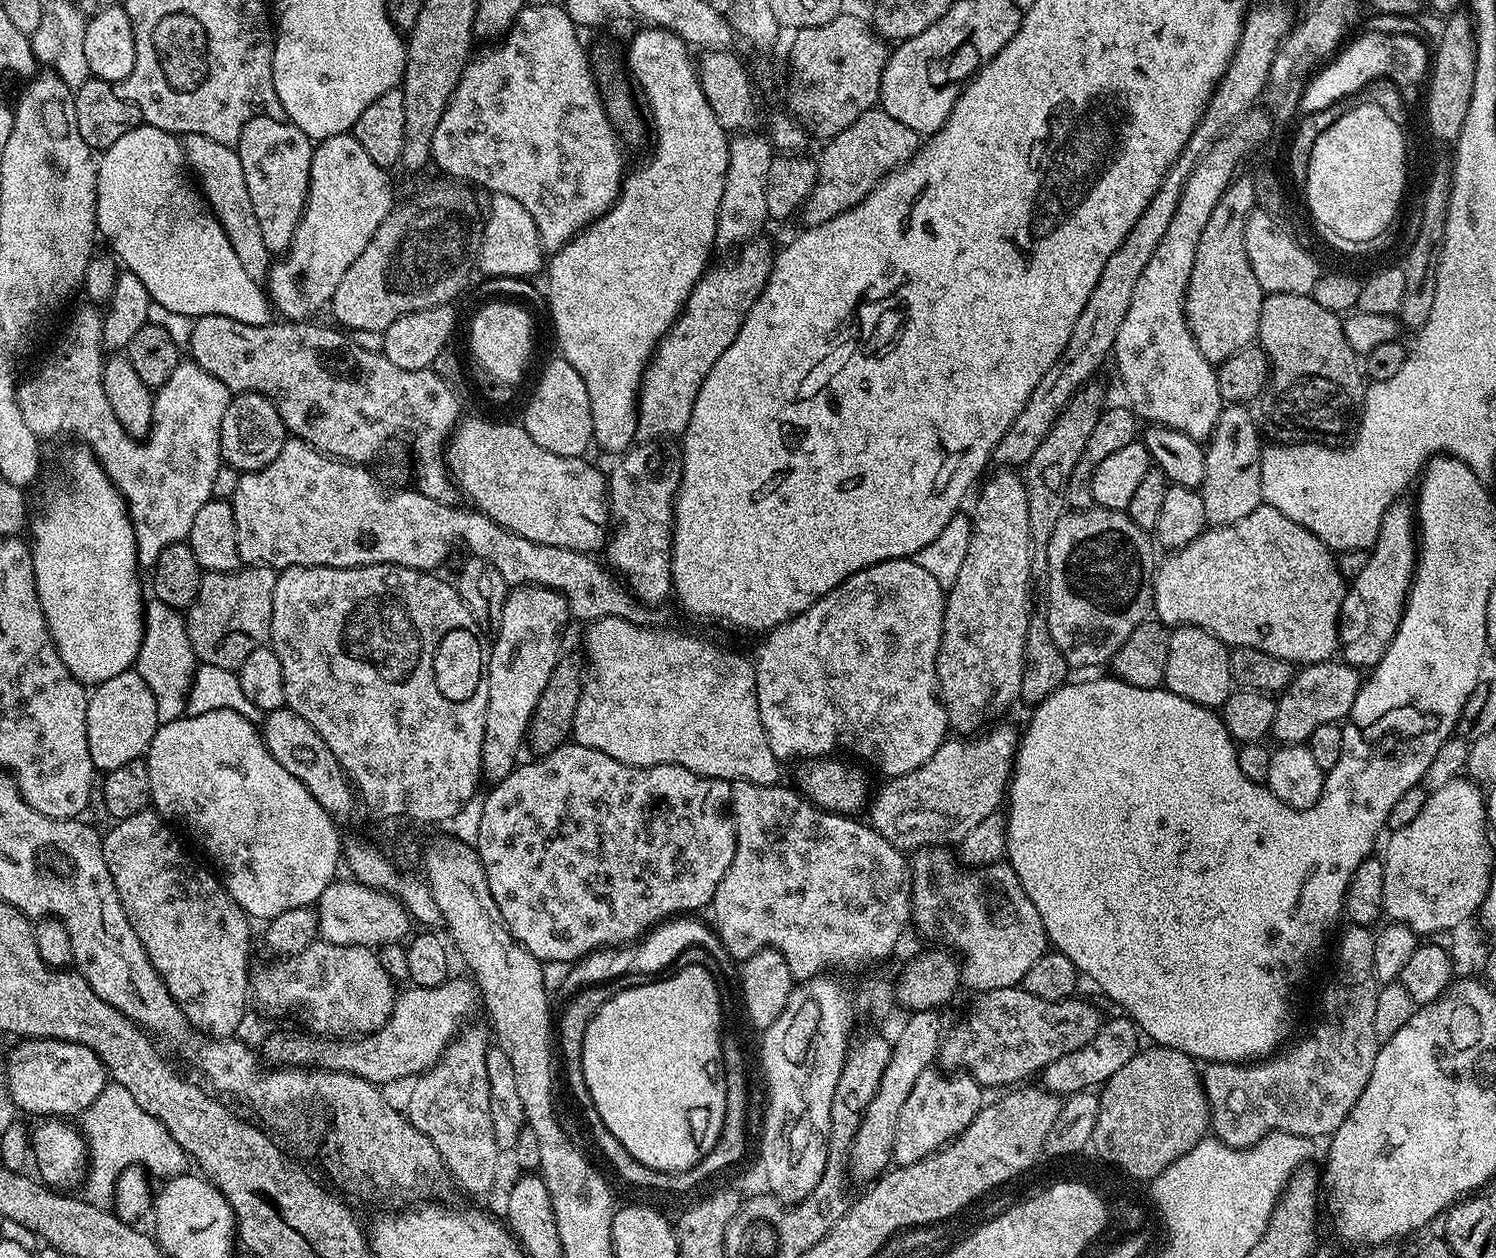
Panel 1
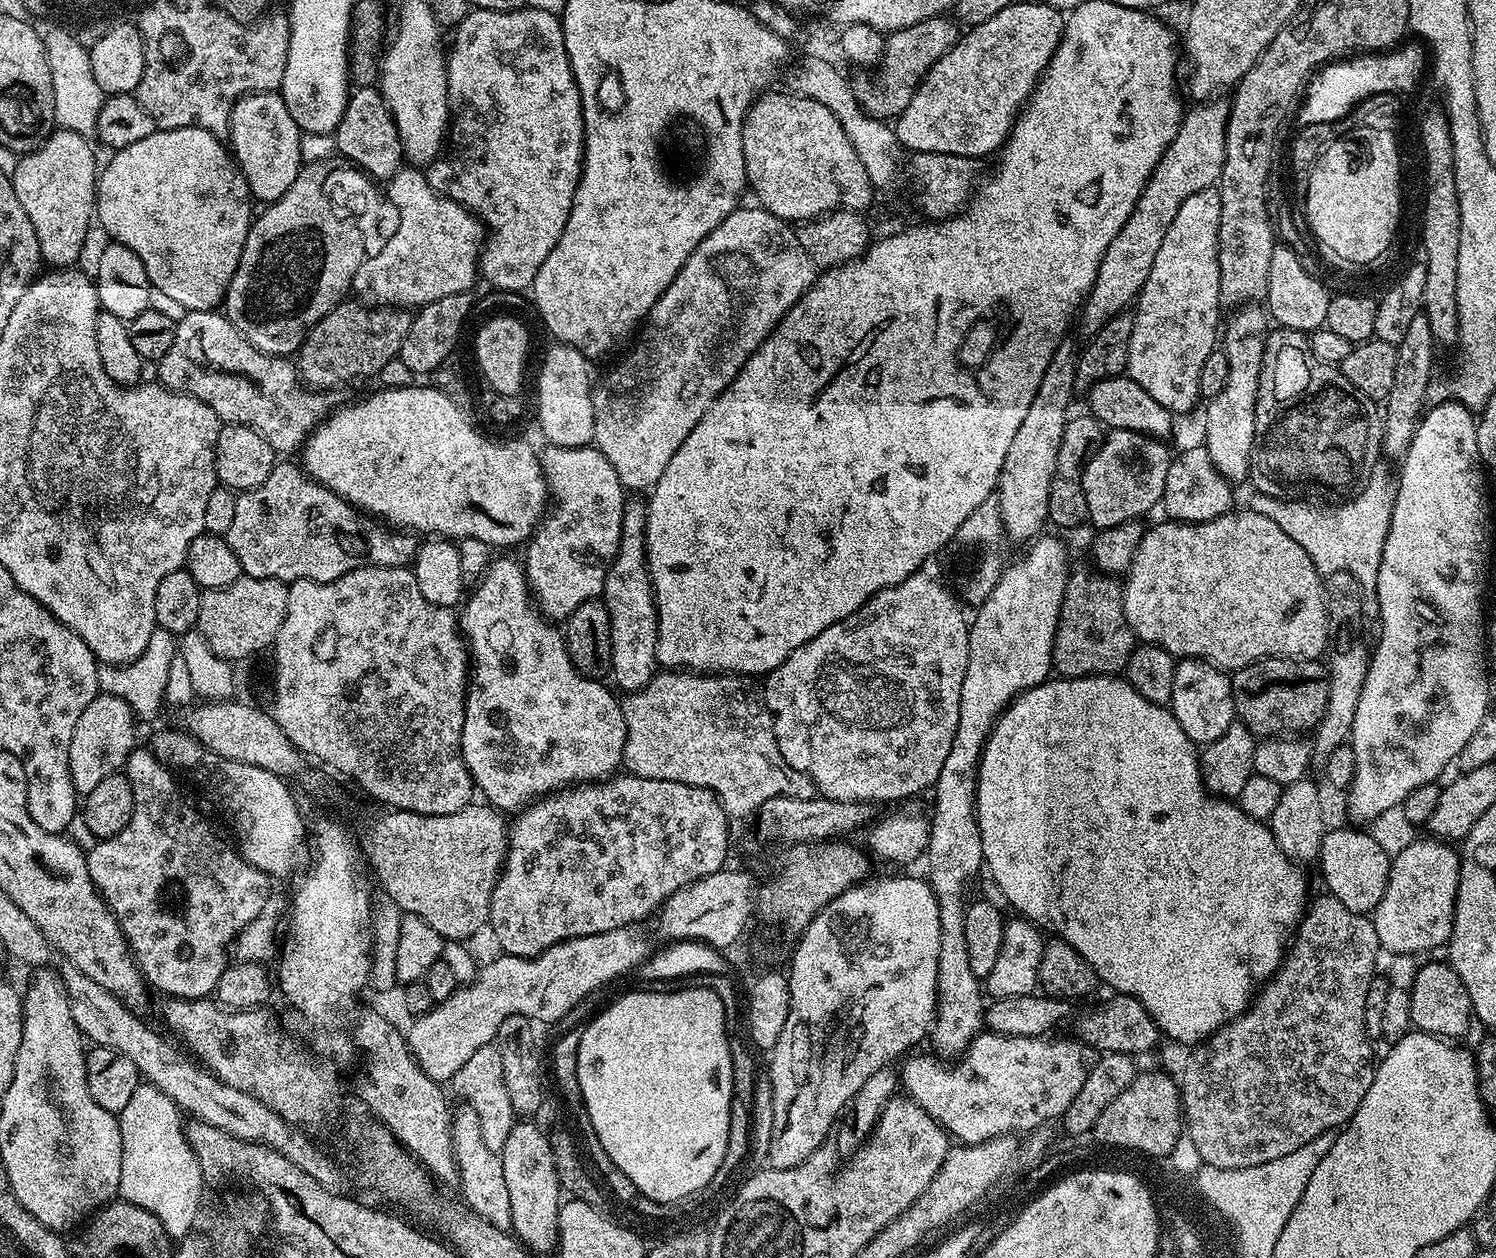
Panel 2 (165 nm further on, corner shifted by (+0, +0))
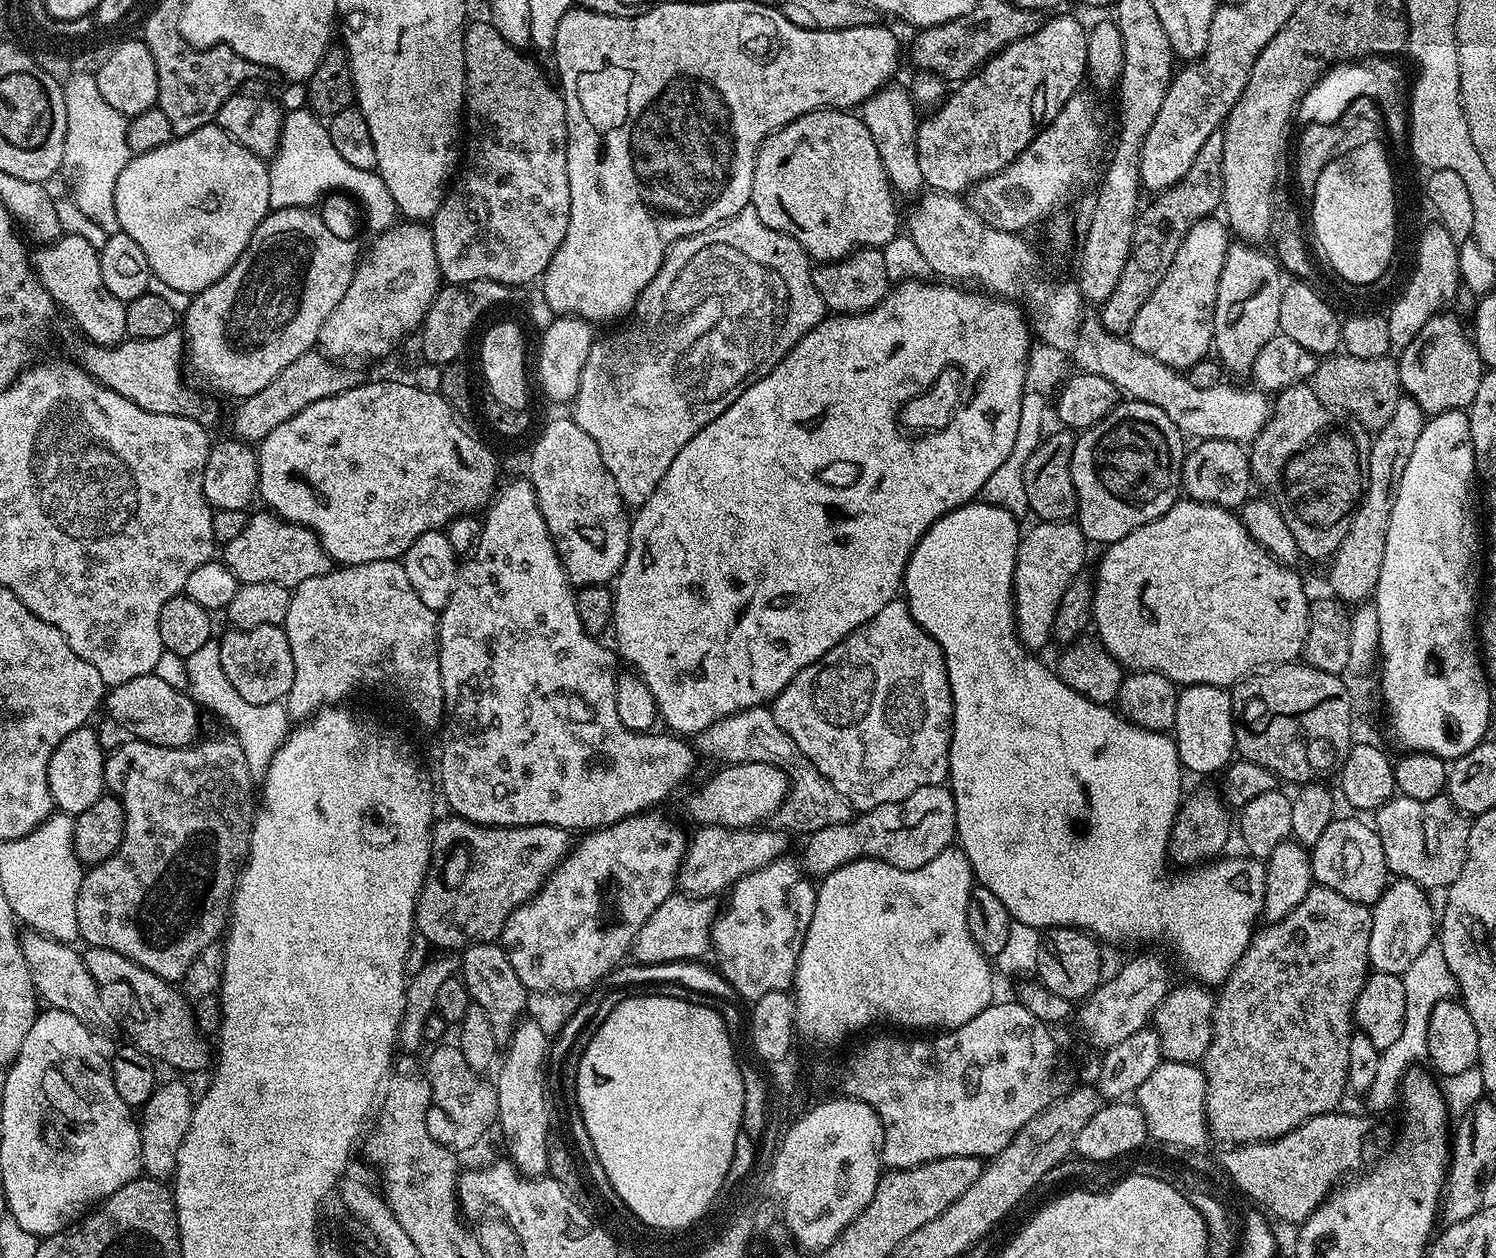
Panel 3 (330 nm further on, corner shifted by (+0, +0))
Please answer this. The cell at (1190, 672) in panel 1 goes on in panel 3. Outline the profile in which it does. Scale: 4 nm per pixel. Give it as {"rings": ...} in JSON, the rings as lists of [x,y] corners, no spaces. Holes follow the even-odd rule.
{"rings":[[[1184,686],[1178,692],[1178,714],[1174,739],[1178,758],[1185,769],[1200,776],[1223,773],[1233,763],[1236,752],[1236,721],[1232,715],[1232,693],[1226,688]]]}

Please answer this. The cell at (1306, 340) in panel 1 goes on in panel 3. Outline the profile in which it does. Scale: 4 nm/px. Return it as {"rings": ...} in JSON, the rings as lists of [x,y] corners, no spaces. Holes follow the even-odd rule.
{"rings":[[[1304,382],[1293,384],[1275,397],[1274,414],[1269,415],[1268,424],[1250,444],[1255,483],[1269,492],[1265,493],[1282,514],[1286,526],[1290,526],[1301,557],[1309,556],[1312,560],[1327,561],[1340,549],[1342,538],[1350,530],[1356,507],[1364,497],[1368,475],[1369,433],[1359,426],[1336,428],[1332,416],[1333,413],[1317,398],[1311,386]]]}

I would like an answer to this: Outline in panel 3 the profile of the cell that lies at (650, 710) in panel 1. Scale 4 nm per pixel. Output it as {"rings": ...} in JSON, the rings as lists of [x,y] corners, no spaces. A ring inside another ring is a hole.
{"rings":[[[771,707],[748,708],[745,712],[736,712],[732,716],[722,718],[711,724],[705,732],[699,733],[694,740],[695,747],[701,757],[709,756],[712,760],[721,760],[721,765],[745,764],[746,762],[762,762],[772,764],[775,768],[788,773],[790,796],[797,800],[796,808],[802,819],[808,823],[809,833],[817,832],[828,826],[847,824],[853,819],[854,809],[838,790],[820,773],[798,750],[798,746],[774,722]]]}

